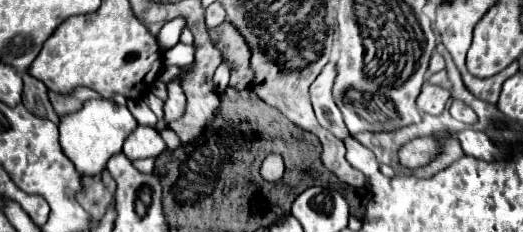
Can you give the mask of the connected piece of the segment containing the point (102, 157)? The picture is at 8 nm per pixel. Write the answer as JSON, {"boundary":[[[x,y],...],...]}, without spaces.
{"boundary":[[[93,98],[93,100],[87,100],[81,110],[61,116],[59,144],[61,144],[63,154],[75,164],[75,170],[81,176],[97,176],[107,168],[109,158],[121,152],[125,138],[135,128],[137,128],[137,120],[133,118],[127,106],[121,106],[113,100]]]}

